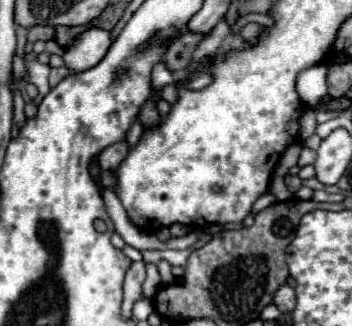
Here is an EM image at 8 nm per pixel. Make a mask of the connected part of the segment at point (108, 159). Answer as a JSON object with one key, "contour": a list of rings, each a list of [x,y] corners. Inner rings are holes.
{"contour":[[[126,140],[110,144],[98,154],[98,162],[100,162],[100,168],[102,168],[102,184],[104,186],[114,188],[112,170],[114,170],[114,166],[118,166],[118,162],[122,162],[122,158],[126,158],[126,154],[128,154],[128,142]]]}

